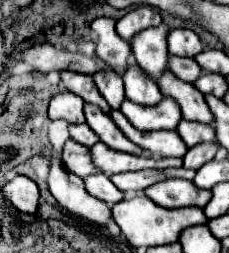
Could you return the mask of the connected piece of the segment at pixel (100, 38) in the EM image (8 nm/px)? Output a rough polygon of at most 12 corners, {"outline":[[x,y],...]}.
{"outline":[[115,21],[91,23],[97,57],[123,73],[131,47],[117,35]]}

